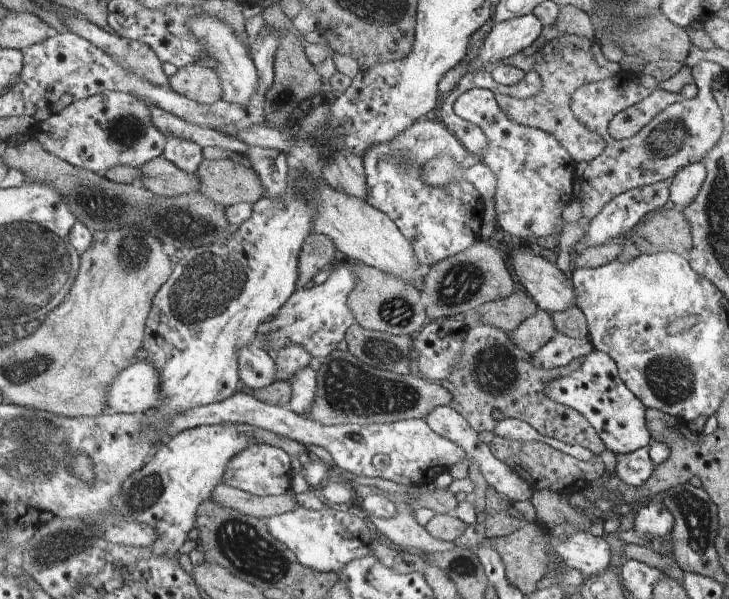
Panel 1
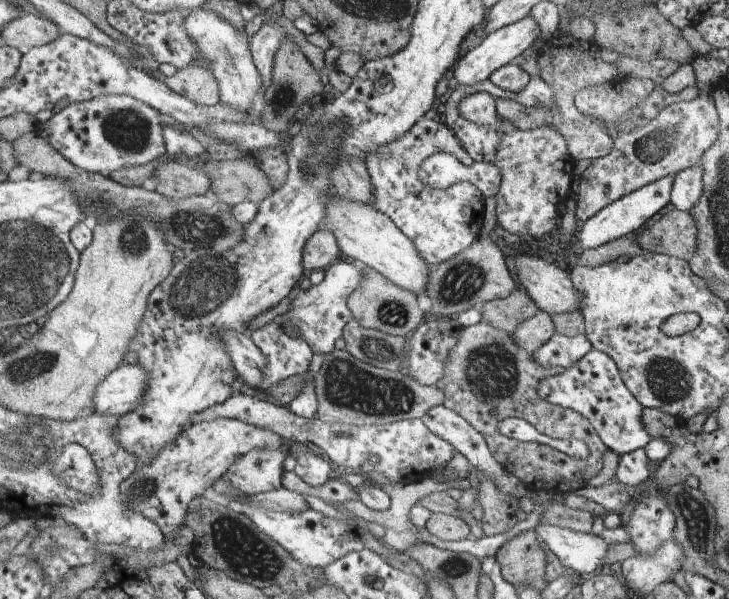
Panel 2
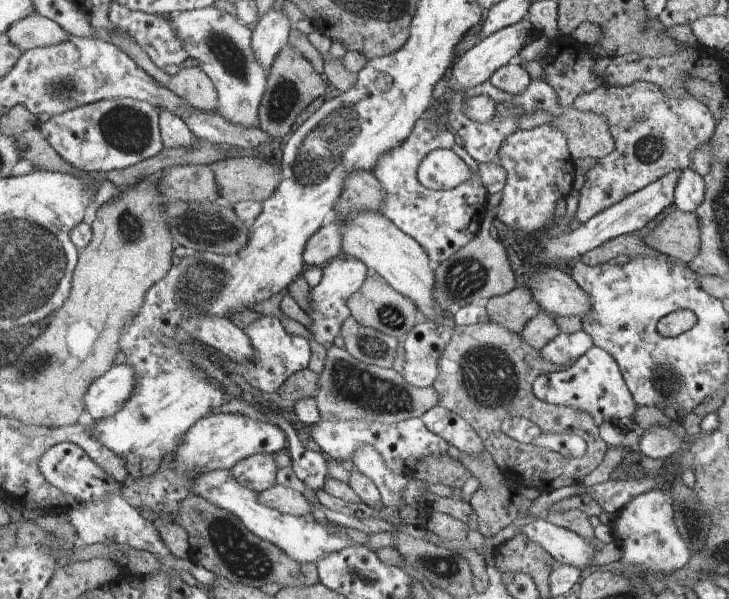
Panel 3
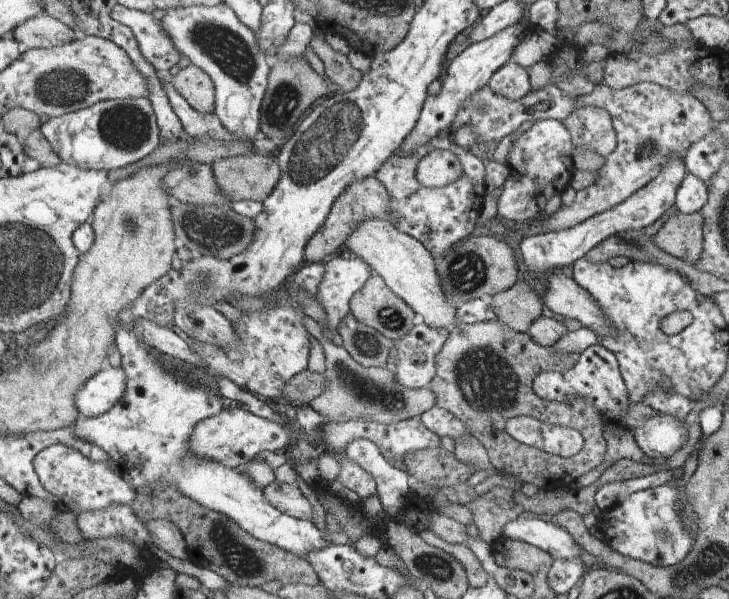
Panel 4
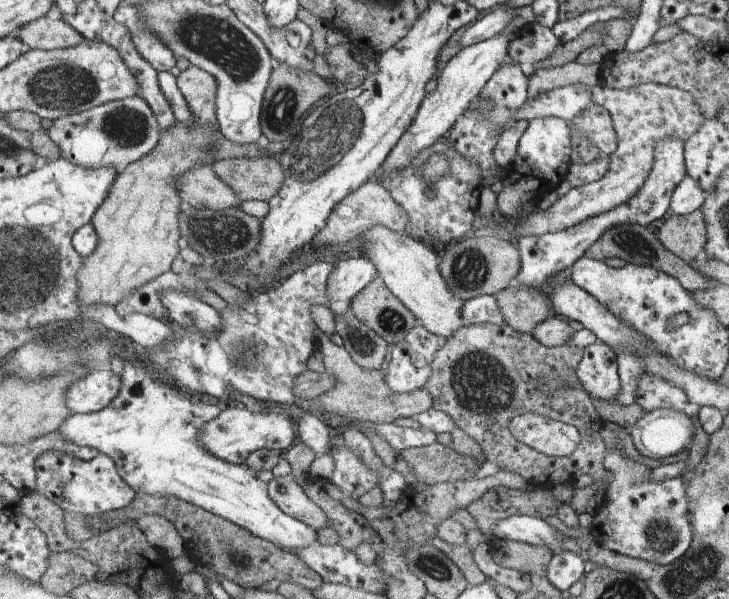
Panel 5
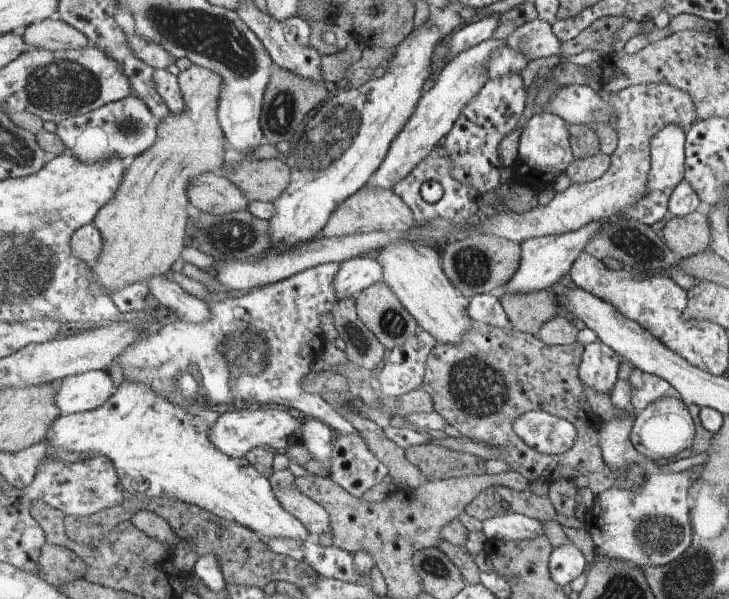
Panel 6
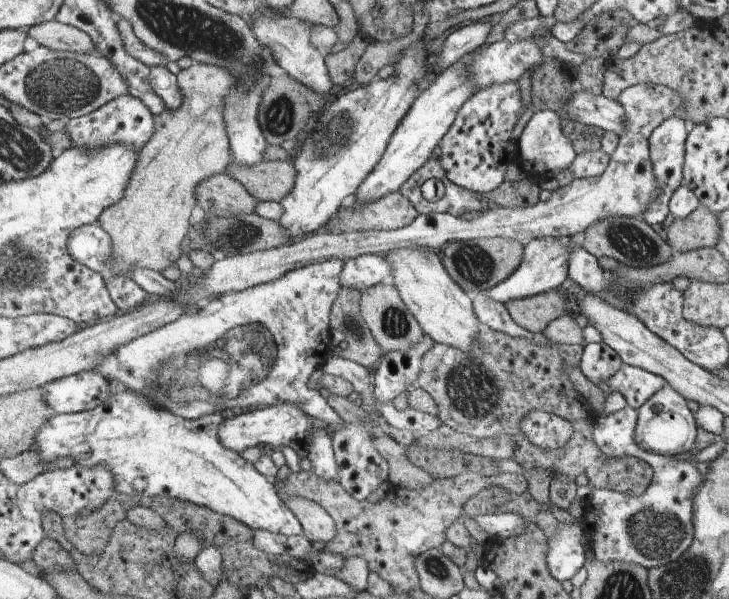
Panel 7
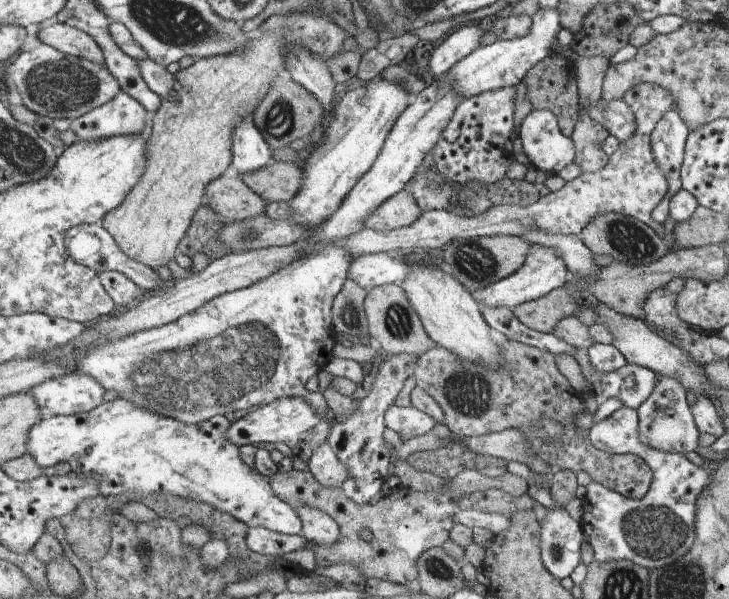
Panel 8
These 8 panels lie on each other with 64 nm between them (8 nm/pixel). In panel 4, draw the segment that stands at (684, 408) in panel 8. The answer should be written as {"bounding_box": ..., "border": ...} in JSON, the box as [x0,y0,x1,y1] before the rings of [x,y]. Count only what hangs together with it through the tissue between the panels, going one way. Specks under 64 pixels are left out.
{"bounding_box":[633,412,688,459],"border":[[[657,412],[633,433],[638,447],[649,458],[668,459],[685,444],[688,437],[683,420]]]}

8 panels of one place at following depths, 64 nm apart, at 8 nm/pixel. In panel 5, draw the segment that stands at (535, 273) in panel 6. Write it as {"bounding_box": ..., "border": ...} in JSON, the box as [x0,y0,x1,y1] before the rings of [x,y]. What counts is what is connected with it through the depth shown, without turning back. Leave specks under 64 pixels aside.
{"bounding_box":[515,136,686,288],"border":[[[669,136],[665,140],[659,140],[655,144],[655,150],[653,150],[653,166],[651,166],[648,181],[644,184],[644,188],[637,192],[633,198],[629,198],[625,204],[621,204],[621,206],[617,206],[617,208],[605,214],[588,218],[585,222],[581,222],[580,225],[561,232],[521,238],[518,245],[520,247],[522,267],[521,272],[515,278],[516,288],[523,286],[541,288],[553,276],[557,276],[559,272],[571,268],[581,257],[585,256],[585,252],[599,241],[607,230],[611,230],[615,226],[638,224],[645,227],[649,226],[653,220],[659,220],[669,208],[671,193],[686,175],[683,146],[683,137]]]}

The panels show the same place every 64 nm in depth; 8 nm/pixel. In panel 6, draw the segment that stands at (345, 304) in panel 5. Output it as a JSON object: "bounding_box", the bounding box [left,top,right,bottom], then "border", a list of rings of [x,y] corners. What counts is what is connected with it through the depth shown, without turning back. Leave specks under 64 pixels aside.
{"bounding_box":[334,256,384,302],"border":[[[361,256],[340,264],[340,270],[337,274],[334,286],[338,295],[338,302],[347,299],[348,297],[357,296],[374,286],[377,282],[384,281],[384,267],[378,258],[371,256]]]}

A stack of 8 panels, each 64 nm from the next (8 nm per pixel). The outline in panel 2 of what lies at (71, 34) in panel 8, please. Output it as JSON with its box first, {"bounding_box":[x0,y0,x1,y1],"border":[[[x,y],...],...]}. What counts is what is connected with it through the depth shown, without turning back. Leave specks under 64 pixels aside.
{"bounding_box":[1,13,61,55],"border":[[[25,13],[3,30],[1,39],[25,55],[33,48],[60,41],[61,31],[61,28],[47,17]]]}

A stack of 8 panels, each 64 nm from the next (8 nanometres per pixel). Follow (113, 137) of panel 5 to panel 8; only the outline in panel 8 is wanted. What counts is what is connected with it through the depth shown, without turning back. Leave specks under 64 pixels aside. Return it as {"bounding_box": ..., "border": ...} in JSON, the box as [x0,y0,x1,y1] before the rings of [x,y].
{"bounding_box":[70,91,153,141],"border":[[[121,91],[116,98],[113,98],[113,101],[94,109],[82,118],[73,120],[70,129],[77,134],[77,141],[93,141],[117,135],[139,135],[146,131],[150,132],[152,128],[153,114],[147,111],[133,96]]]}

